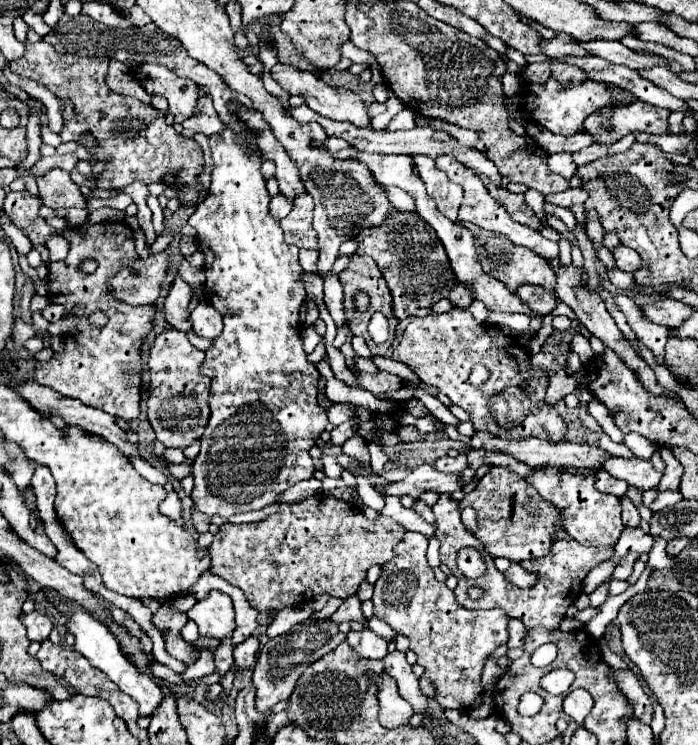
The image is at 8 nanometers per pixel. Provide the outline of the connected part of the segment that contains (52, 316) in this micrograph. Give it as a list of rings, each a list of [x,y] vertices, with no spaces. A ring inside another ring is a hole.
[[[50,302],[45,309],[42,310],[41,314],[49,323],[56,322],[60,320],[64,314],[64,307],[59,304],[54,304]],[[57,305],[57,306],[54,306]]]

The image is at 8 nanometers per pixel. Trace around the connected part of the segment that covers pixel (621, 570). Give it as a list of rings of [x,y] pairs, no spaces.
[[[631,553],[631,555],[627,555],[627,557],[623,557],[619,563],[617,563],[617,567],[615,567],[615,571],[613,571],[613,579],[627,579],[631,573],[633,573],[633,563],[637,561],[637,553]]]

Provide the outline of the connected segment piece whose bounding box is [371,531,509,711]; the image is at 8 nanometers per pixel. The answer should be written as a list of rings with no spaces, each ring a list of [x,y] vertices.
[[[405,533],[399,545],[395,547],[395,557],[387,561],[381,569],[381,577],[375,583],[373,593],[373,605],[375,615],[383,621],[387,621],[395,631],[403,633],[411,641],[411,651],[417,655],[417,663],[425,669],[423,677],[427,677],[435,691],[437,691],[437,703],[441,709],[463,709],[467,711],[473,701],[481,695],[481,671],[485,665],[485,657],[499,645],[505,645],[509,639],[509,617],[503,613],[503,609],[475,609],[467,611],[457,601],[451,589],[447,589],[445,583],[439,583],[433,575],[433,569],[429,567],[425,559],[427,551],[427,537],[421,533]]]

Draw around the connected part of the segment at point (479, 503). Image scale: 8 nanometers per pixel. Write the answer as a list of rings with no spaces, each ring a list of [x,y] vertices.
[[[491,467],[479,479],[477,487],[465,495],[461,509],[467,505],[477,509],[479,531],[475,537],[493,557],[511,561],[543,557],[551,553],[551,541],[555,541],[555,533],[563,529],[563,515],[559,509],[555,509],[555,505],[551,507],[549,501],[543,501],[531,483],[507,467]]]

